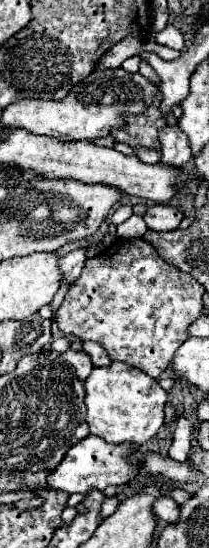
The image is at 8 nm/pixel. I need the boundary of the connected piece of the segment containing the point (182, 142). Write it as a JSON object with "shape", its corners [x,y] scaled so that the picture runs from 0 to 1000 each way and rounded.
{"shape":[[[856,230],[770,234],[761,259],[770,259],[770,296],[866,307],[914,292],[914,270],[904,270],[895,245],[876,245]]]}

